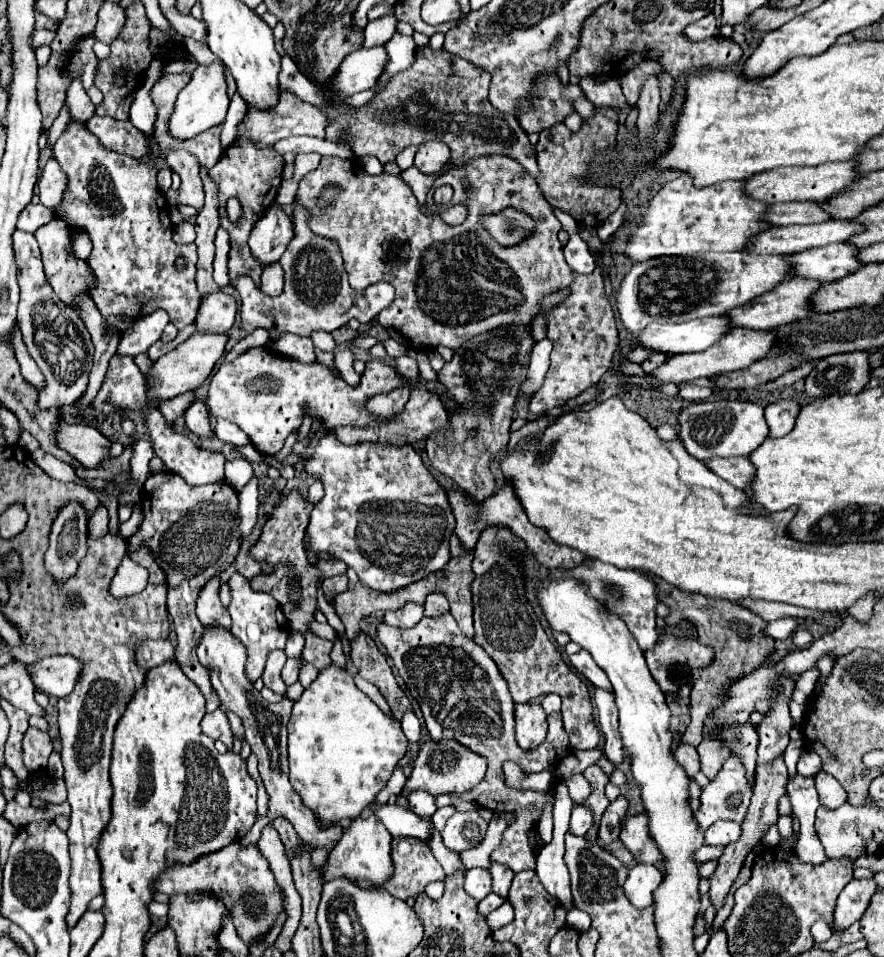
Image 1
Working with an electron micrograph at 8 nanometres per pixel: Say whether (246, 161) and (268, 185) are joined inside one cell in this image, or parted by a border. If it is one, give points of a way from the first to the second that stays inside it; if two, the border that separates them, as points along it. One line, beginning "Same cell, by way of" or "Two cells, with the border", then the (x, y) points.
Same cell, by way of (255, 180)

